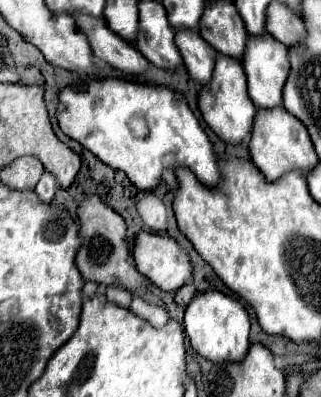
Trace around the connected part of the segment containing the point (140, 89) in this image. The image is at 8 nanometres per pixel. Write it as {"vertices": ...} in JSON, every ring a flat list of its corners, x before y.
{"vertices":[[97,79,89,81,85,91,79,91,75,87,65,87,59,95,61,111,57,115,61,131,79,141,85,149,89,149,93,155,97,155,103,163,109,167,123,171,127,179,139,189,139,191,153,191,163,181,163,171,171,169,177,171,181,167,189,169,205,187,215,189,221,183,221,171,217,165,215,149,207,137,207,133,201,129,197,117,189,109,183,95,167,89,167,87,155,87,155,85,139,85,129,83,121,79]]}

